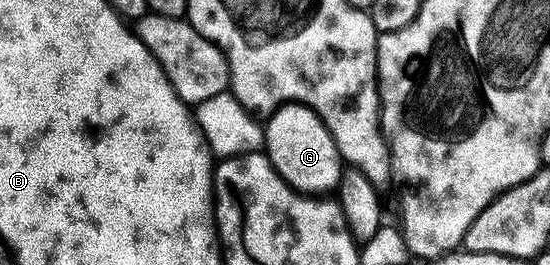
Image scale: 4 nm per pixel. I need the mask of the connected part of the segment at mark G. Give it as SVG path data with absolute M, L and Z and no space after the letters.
M286 102L268 115L263 129L264 153L288 186L303 194L319 196L332 191L340 182L343 169L341 154L331 132L327 132L323 120L309 106Z

